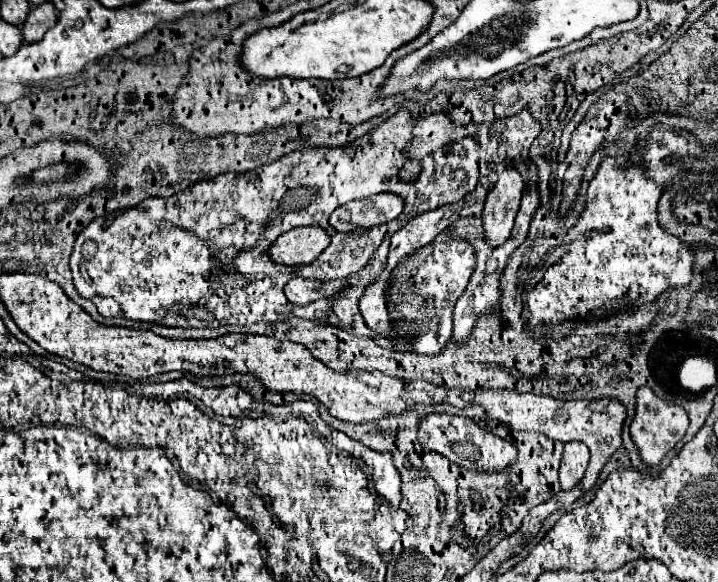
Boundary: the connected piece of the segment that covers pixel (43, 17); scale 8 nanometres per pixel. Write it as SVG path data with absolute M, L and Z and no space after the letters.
M51 2L31 8L31 12L29 12L29 16L27 16L27 20L21 28L23 30L23 40L29 42L29 44L39 42L45 36L45 32L49 28L53 28L55 22L57 22L57 10Z

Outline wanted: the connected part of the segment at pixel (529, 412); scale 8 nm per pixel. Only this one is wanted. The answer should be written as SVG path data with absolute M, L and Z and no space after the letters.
M475 390L475 402L485 406L487 416L507 424L515 430L541 432L553 440L581 440L590 451L587 472L581 480L581 488L587 492L593 488L597 478L615 450L621 448L621 430L627 418L627 408L619 400L555 400L537 394L519 394L513 390Z

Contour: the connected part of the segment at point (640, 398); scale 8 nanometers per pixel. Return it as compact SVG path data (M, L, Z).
M643 386L637 392L637 412L631 424L631 438L639 448L639 454L645 464L659 464L661 458L685 436L689 428L689 416L679 404L669 404L661 400L651 388Z

